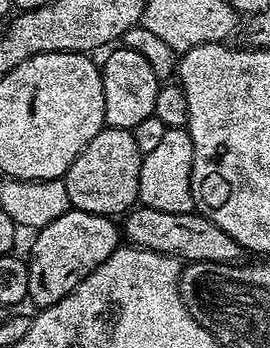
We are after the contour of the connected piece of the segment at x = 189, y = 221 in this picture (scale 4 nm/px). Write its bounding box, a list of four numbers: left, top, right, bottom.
[122,205,246,265]

